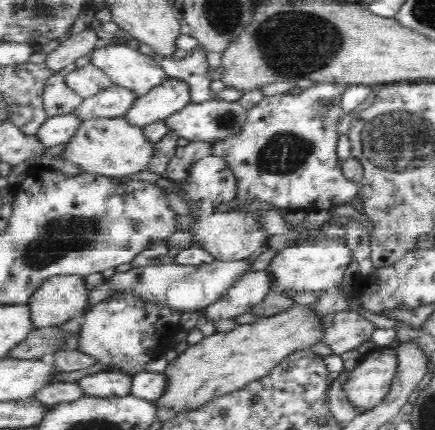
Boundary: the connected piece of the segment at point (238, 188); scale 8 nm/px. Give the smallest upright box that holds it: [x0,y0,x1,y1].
[163,83,373,212]

